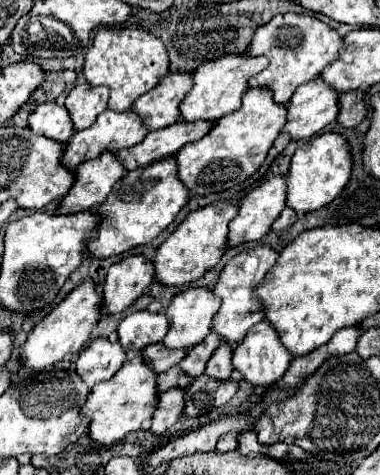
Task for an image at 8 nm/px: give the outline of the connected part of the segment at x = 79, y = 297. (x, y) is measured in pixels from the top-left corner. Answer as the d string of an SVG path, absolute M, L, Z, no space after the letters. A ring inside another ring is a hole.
M86 279L78 287L74 287L62 299L62 303L56 305L32 329L32 333L28 335L28 341L22 345L22 363L34 371L42 371L42 369L52 369L52 365L58 361L66 361L78 355L100 319L100 305L102 305L102 293L96 291L96 283L92 279Z

